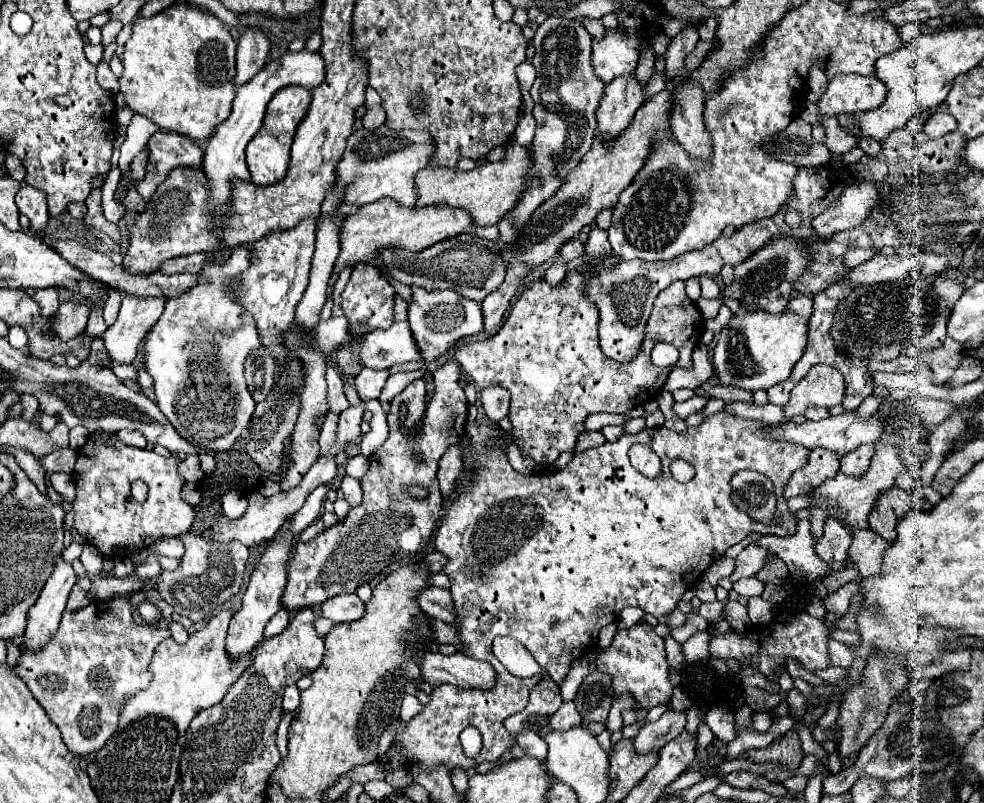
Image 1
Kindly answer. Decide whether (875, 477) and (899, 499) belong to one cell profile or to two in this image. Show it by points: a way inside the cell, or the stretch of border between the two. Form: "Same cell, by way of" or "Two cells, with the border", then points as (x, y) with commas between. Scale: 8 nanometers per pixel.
Two cells, with the border (869, 527), (868, 516), (874, 507), (876, 498), (886, 490), (892, 489), (895, 485)

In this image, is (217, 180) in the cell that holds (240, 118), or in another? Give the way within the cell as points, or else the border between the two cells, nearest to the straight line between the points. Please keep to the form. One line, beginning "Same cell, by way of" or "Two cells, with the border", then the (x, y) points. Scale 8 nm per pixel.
Same cell, by way of (230, 149)

